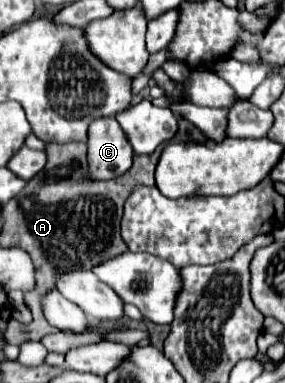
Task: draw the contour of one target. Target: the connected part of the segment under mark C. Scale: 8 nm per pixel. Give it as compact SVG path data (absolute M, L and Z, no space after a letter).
M98 118L88 128L88 178L116 178L132 166L134 150L120 124L112 118Z

